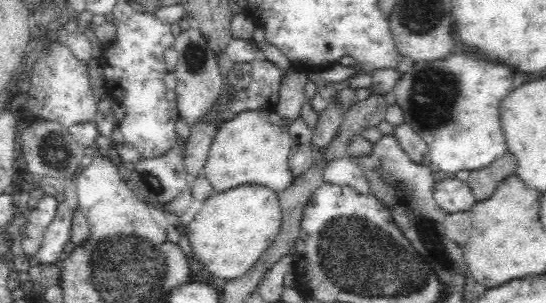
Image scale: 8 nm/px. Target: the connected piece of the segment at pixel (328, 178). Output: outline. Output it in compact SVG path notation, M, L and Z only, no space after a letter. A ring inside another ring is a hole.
M345 156L329 159L320 170L323 185L350 187L361 194L369 194L369 182L357 165Z

